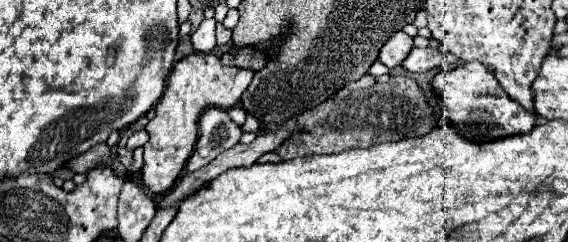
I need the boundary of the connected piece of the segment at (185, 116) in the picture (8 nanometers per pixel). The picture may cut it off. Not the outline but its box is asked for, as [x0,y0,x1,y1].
[141,52,253,194]

